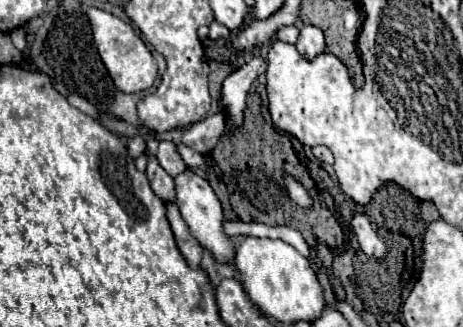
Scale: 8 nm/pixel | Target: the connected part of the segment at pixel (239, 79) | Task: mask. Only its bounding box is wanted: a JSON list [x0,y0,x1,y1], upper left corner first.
[222,53,268,125]

